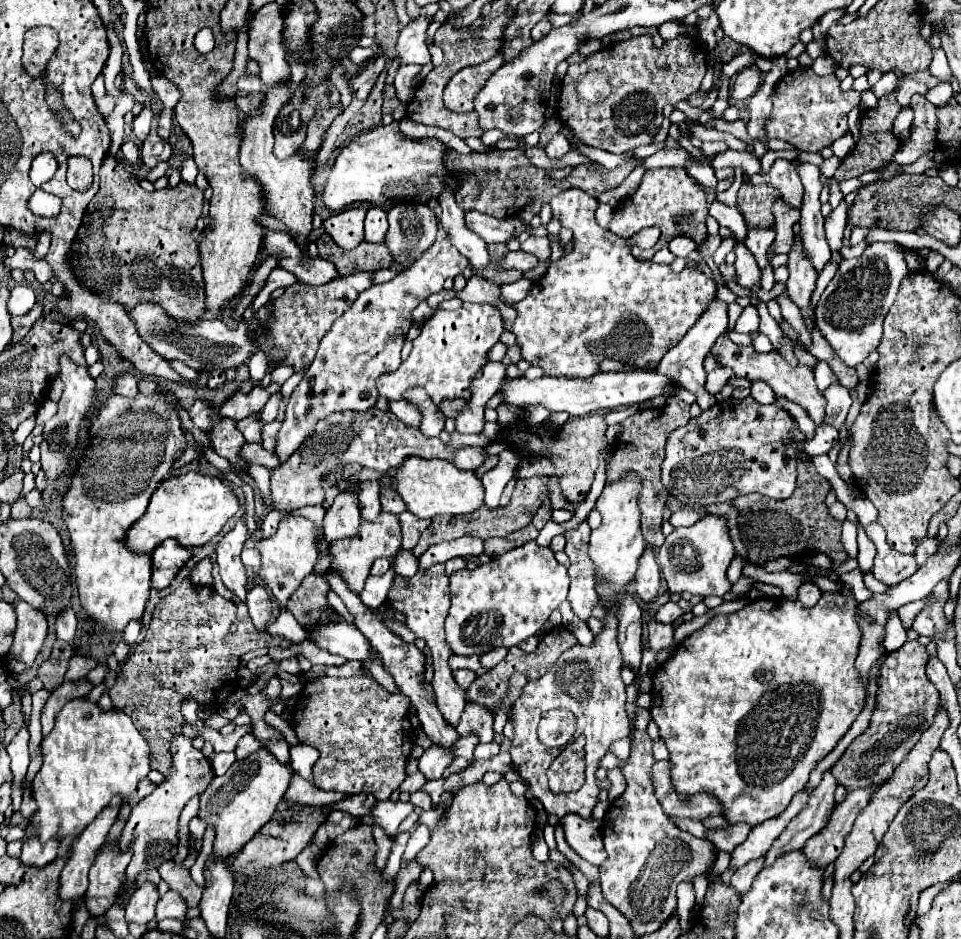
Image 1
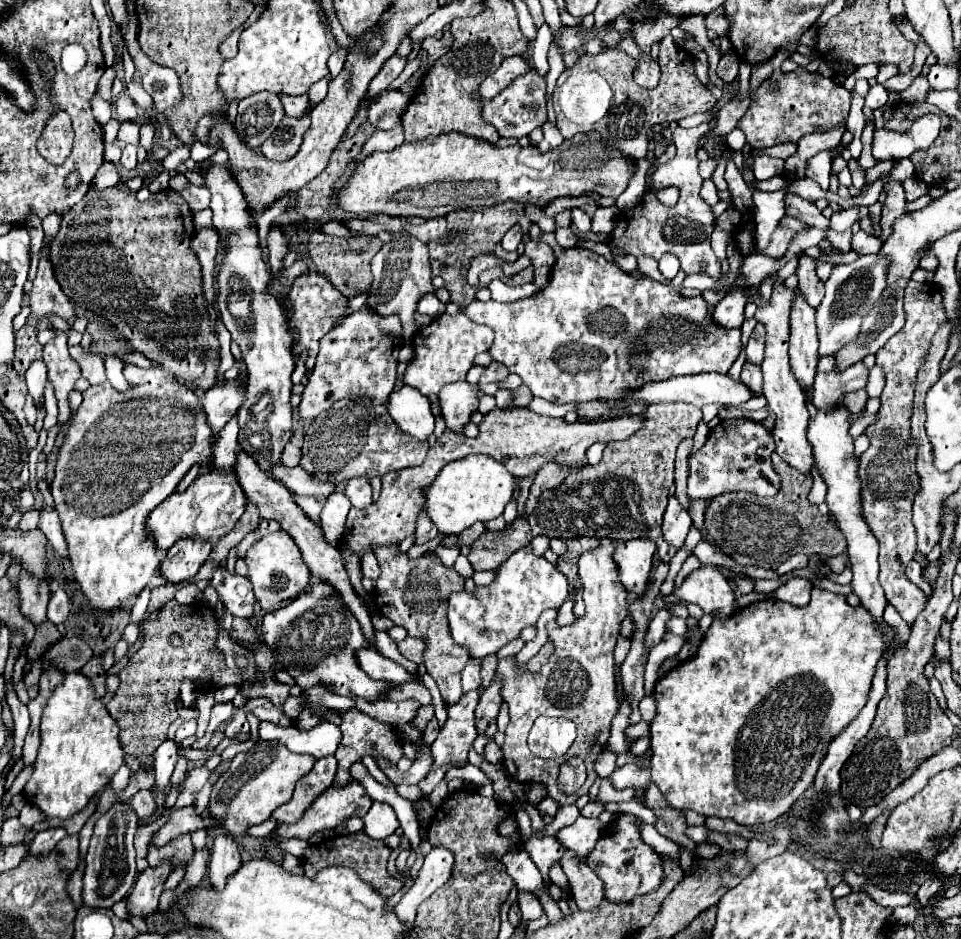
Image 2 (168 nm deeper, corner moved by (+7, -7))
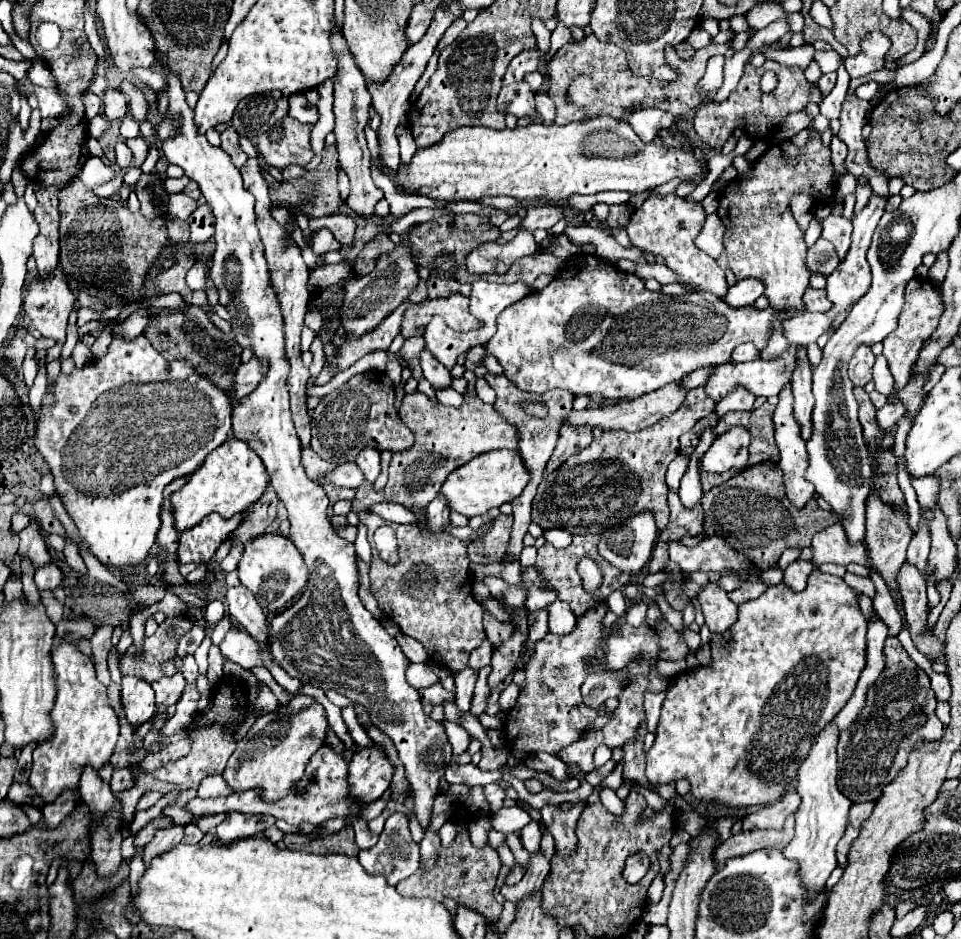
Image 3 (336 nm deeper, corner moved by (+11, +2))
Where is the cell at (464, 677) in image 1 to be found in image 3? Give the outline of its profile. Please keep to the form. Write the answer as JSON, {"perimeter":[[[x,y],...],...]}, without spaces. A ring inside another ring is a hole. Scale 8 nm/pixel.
{"perimeter":[[[483,641],[477,649],[471,651],[471,655],[469,655],[469,667],[471,667],[471,669],[481,669],[481,667],[485,667],[485,665],[491,661],[491,655],[493,655],[491,643],[489,643],[489,641]]]}

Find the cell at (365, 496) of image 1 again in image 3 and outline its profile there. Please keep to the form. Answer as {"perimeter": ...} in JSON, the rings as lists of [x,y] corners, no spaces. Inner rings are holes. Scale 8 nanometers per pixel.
{"perimeter":[[[363,449],[355,461],[359,465],[359,469],[363,469],[363,475],[365,475],[365,481],[367,483],[373,483],[379,475],[379,451],[377,449]]]}

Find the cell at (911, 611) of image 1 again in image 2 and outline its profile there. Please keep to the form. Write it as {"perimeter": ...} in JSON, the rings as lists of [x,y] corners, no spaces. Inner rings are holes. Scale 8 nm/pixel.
{"perimeter":[[[821,588],[811,590],[811,602],[803,608],[791,606],[787,602],[779,602],[775,598],[751,604],[747,608],[737,610],[727,622],[713,622],[709,632],[705,634],[697,654],[673,670],[669,670],[663,678],[659,678],[655,686],[655,700],[657,700],[657,716],[651,722],[651,778],[667,798],[667,802],[673,808],[679,810],[693,810],[703,816],[717,816],[717,818],[731,818],[737,824],[743,826],[755,826],[755,824],[767,824],[791,810],[791,806],[807,792],[809,786],[813,786],[815,774],[819,770],[819,764],[823,760],[823,754],[827,754],[829,740],[847,726],[859,714],[859,710],[867,702],[867,690],[871,688],[871,680],[875,674],[875,664],[883,654],[883,642],[893,638],[893,630],[883,624],[881,628],[875,628],[871,622],[871,616],[863,606],[849,606],[845,602],[843,594],[827,592]]]}

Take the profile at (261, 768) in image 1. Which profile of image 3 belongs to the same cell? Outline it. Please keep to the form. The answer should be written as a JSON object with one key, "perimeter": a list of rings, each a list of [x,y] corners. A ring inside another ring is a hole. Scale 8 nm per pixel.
{"perimeter":[[[319,703],[291,717],[273,713],[261,715],[251,729],[257,731],[257,735],[237,743],[237,749],[223,771],[223,779],[233,789],[233,793],[257,789],[261,791],[261,797],[265,801],[277,801],[279,797],[285,797],[291,791],[295,781],[303,777],[311,755],[325,745],[325,729],[325,709]]]}

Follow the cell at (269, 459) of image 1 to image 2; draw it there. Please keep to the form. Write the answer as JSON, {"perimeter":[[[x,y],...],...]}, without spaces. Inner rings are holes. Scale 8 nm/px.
{"perimeter":[[[275,466],[273,478],[283,482],[293,494],[299,496],[317,496],[317,498],[327,498],[329,494],[337,492],[337,484],[333,482],[321,482],[315,480],[309,472],[301,468],[287,468],[287,466]]]}

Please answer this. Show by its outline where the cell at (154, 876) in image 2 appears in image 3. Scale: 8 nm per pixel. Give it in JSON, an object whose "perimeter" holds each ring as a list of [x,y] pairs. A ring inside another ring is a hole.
{"perimeter":[[[173,825],[169,829],[159,829],[155,839],[143,851],[143,863],[149,865],[153,857],[157,857],[159,853],[167,853],[167,849],[173,849],[175,845],[179,845],[181,839],[183,839],[183,827],[181,825]]]}

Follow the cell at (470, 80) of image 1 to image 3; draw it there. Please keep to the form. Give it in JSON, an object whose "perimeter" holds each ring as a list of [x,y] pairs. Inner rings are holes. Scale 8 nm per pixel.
{"perimeter":[[[527,49],[511,59],[511,65],[507,67],[507,73],[503,75],[503,85],[511,85],[515,81],[521,81],[525,73],[537,71],[539,67],[539,51]]]}

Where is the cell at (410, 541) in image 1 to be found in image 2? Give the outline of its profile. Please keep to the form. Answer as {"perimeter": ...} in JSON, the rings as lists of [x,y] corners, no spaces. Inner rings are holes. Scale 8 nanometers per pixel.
{"perimeter":[[[423,512],[421,516],[419,516],[419,526],[417,526],[417,530],[415,530],[415,538],[417,538],[417,544],[423,544],[423,542],[429,542],[429,540],[433,540],[435,536],[439,534],[439,530],[437,530],[437,526],[431,522],[431,518]]]}

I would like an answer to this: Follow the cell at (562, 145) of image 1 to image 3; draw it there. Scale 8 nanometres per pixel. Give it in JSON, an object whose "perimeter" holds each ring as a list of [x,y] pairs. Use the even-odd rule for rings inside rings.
{"perimeter":[[[535,95],[537,101],[537,117],[541,123],[553,123],[555,121],[555,105],[549,99],[549,95]]]}

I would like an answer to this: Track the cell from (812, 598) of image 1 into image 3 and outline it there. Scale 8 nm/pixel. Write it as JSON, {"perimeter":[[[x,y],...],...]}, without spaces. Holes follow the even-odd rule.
{"perimeter":[[[797,559],[783,571],[783,585],[791,587],[793,591],[803,591],[811,571],[813,571],[813,565],[809,561]]]}

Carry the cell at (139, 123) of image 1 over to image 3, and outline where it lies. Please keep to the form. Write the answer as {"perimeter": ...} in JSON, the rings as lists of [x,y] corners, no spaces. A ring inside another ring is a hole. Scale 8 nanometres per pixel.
{"perimeter":[[[119,141],[119,143],[115,145],[115,157],[117,157],[117,167],[119,167],[119,169],[127,169],[127,167],[131,165],[133,153],[131,153],[131,149],[125,145],[125,141]]]}

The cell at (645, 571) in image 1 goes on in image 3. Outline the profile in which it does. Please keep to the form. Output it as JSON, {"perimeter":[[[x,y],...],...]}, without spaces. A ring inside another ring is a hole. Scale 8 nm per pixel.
{"perimeter":[[[639,513],[639,517],[631,517],[601,535],[599,555],[619,571],[635,575],[649,561],[655,539],[653,513]]]}

